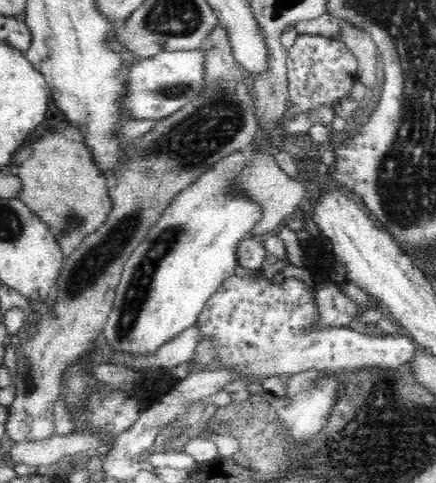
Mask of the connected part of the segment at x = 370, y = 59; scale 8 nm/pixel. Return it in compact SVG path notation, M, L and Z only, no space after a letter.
M342 19L341 31L339 31L337 39L343 41L351 49L353 55L357 57L357 79L365 85L368 95L371 95L377 84L375 55L378 54L378 49L375 42L364 29L359 29L356 25L351 25L348 21L342 21Z

